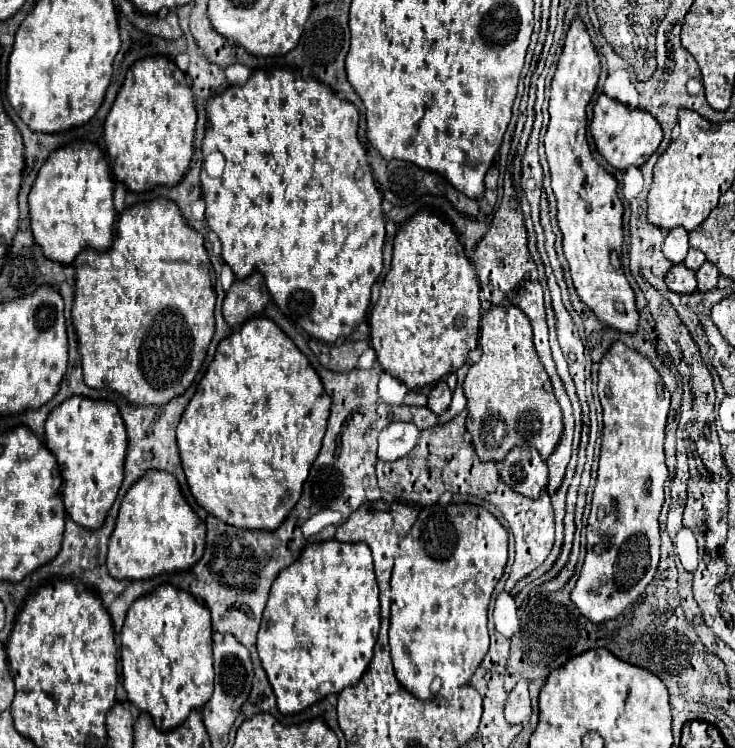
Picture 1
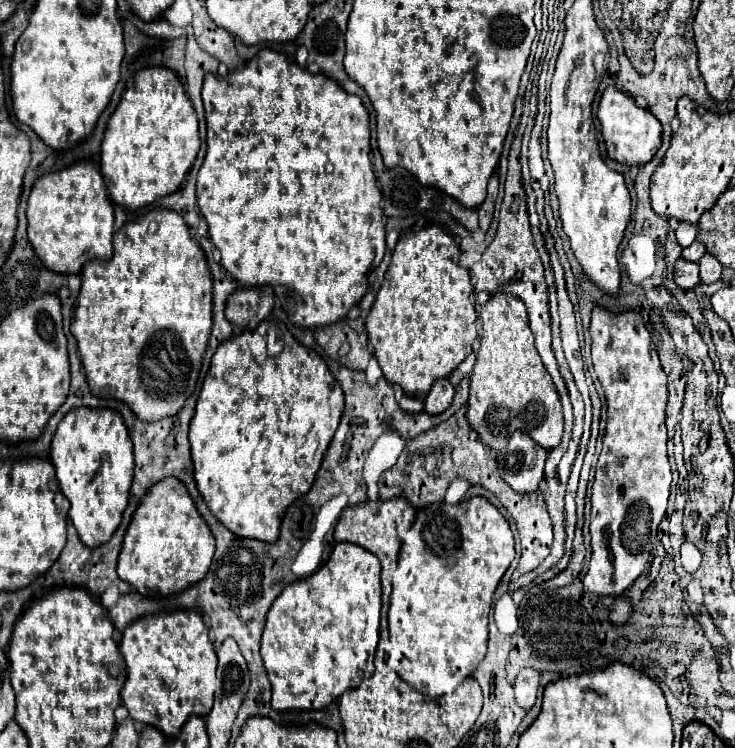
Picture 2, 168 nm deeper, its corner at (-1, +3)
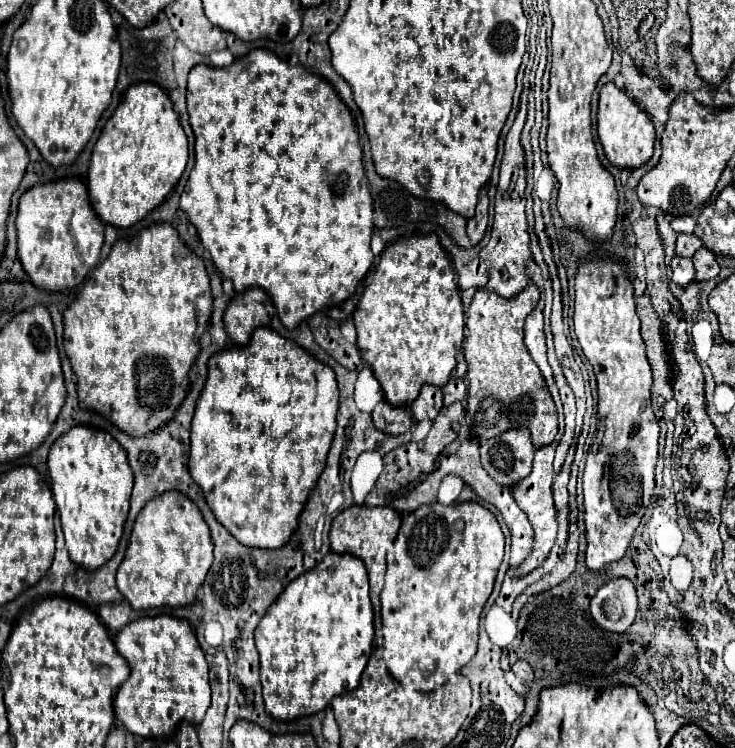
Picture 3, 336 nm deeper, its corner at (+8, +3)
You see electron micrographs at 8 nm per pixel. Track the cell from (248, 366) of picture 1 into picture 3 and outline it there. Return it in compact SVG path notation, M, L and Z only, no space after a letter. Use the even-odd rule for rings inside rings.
M268 327L256 329L248 345L230 347L210 359L208 379L192 419L188 465L216 519L236 541L248 547L274 549L290 539L296 531L298 515L326 465L336 431L336 413L338 383L332 369Z

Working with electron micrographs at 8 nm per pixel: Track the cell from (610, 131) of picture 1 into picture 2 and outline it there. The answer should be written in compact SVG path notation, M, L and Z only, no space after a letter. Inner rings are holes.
M607 87L601 101L597 119L601 123L601 135L607 147L607 155L623 165L645 165L661 147L661 123L647 109L635 105L635 101L615 87Z

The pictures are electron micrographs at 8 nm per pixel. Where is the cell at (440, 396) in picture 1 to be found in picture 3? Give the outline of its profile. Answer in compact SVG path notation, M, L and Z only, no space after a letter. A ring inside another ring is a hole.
M424 385L418 399L410 405L412 417L416 421L420 421L420 419L434 421L436 415L440 413L440 409L442 409L442 391L434 385Z

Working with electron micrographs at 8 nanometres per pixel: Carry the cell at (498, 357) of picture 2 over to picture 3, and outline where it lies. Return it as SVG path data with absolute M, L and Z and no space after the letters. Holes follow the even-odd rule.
M528 285L512 299L504 299L488 289L478 289L466 309L466 337L462 343L468 361L468 407L466 413L472 421L472 433L486 441L508 429L528 429L534 447L550 445L558 431L556 407L538 365L532 361L524 339L522 327L526 317L540 301L538 285Z

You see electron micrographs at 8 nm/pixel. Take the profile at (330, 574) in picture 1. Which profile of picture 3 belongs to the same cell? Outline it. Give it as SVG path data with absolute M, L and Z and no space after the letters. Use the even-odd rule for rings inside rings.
M328 553L314 569L306 571L284 589L272 603L256 629L260 653L260 681L266 711L280 721L314 715L328 707L332 697L350 693L360 683L362 671L372 653L374 611L368 597L368 573L364 561L352 555Z

